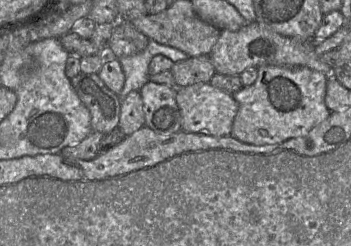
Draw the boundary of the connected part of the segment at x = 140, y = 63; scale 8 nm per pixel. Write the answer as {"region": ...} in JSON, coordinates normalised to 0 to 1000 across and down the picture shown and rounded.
{"region":[[[425,163],[419,191],[405,211],[339,236],[356,305],[356,337],[339,378],[345,415],[373,370],[396,370],[425,329],[425,256],[444,224],[467,224],[496,256],[538,232],[507,199]]]}

